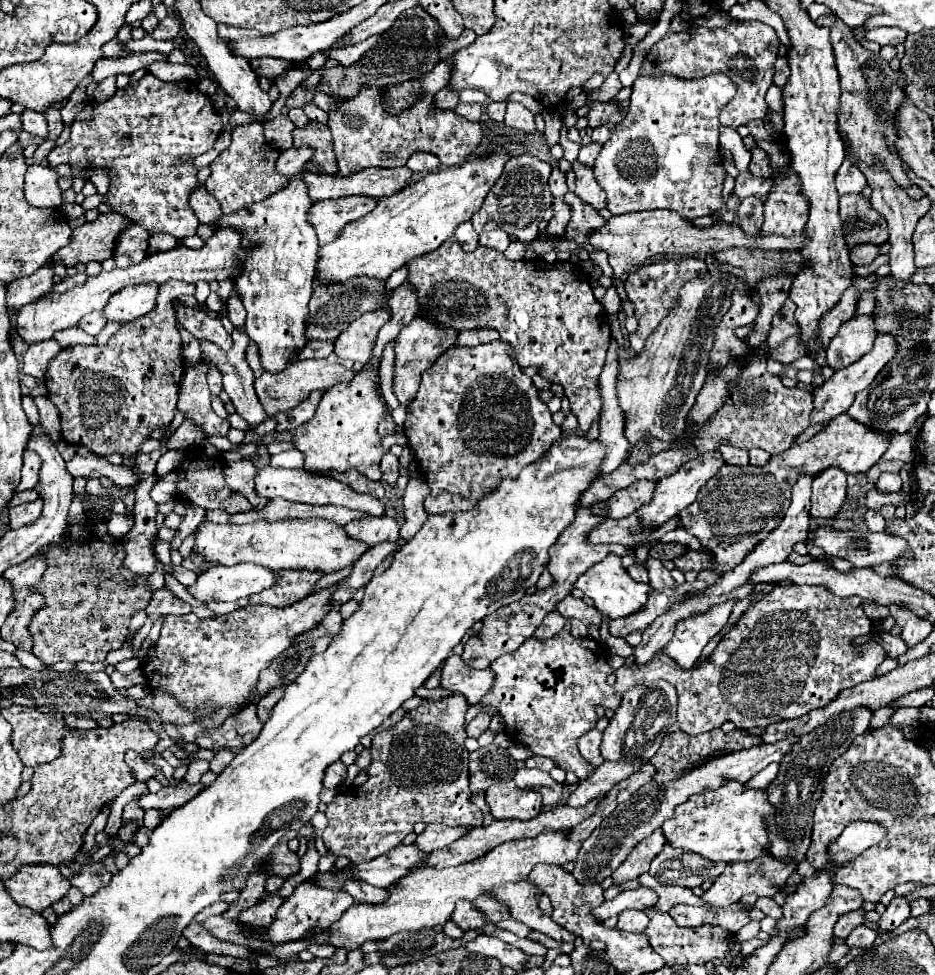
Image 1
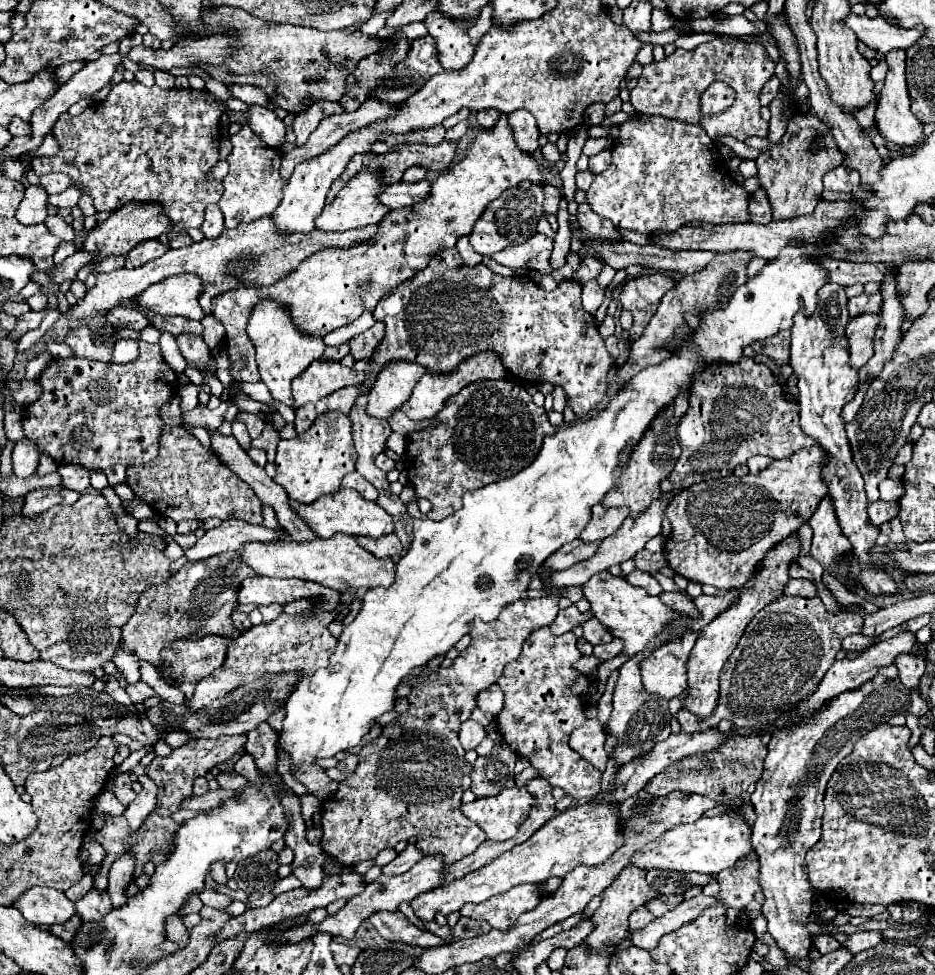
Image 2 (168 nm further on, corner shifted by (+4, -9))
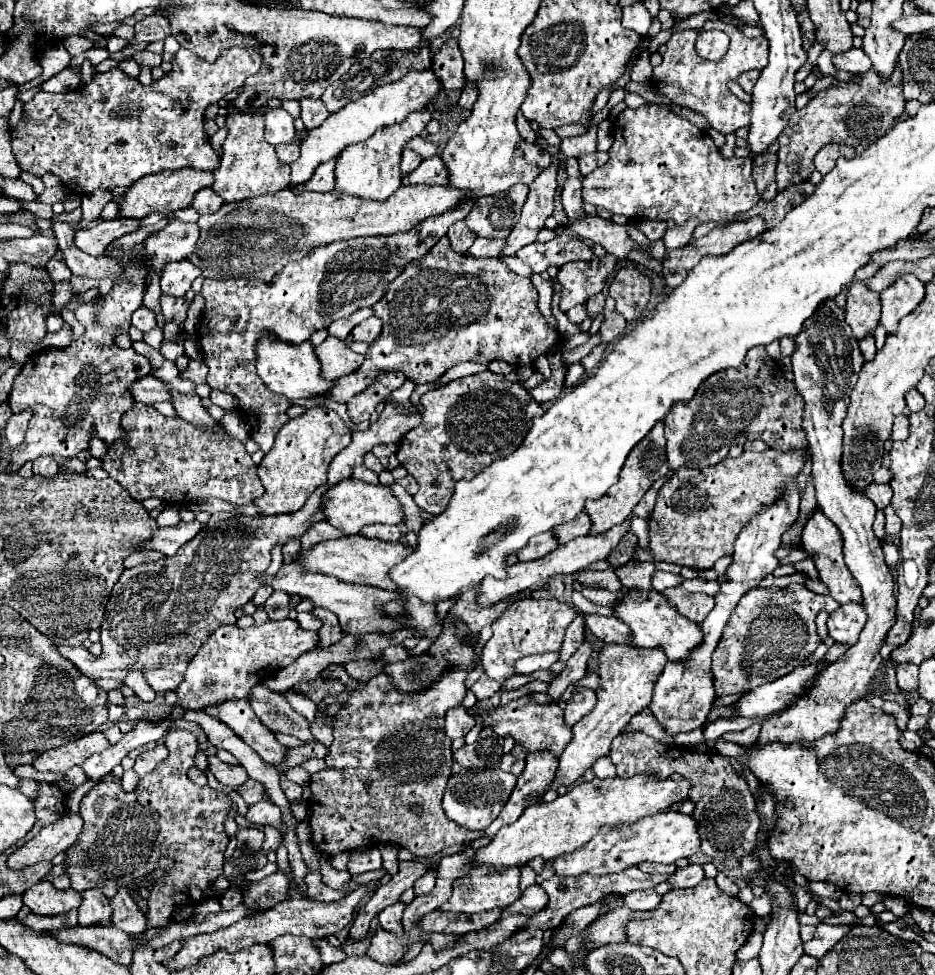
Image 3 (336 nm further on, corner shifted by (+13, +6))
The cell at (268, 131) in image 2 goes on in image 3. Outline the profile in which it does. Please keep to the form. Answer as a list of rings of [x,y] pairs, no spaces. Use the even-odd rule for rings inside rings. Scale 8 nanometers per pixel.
[[[266,106],[264,108],[264,120],[266,120],[264,132],[266,132],[266,140],[270,144],[278,146],[278,144],[294,140],[296,130],[294,130],[294,124],[292,124],[292,116],[286,110]]]

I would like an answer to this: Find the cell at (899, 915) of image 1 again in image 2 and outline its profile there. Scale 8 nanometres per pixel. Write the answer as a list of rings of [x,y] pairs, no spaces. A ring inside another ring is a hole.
[[[859,931],[859,933],[849,935],[847,941],[841,947],[845,947],[847,951],[851,951],[855,955],[855,953],[859,953],[863,949],[869,949],[869,947],[879,945],[879,941],[883,941],[881,931]]]

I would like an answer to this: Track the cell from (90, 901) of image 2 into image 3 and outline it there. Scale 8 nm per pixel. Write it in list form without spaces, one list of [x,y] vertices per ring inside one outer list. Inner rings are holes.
[[[98,888],[82,892],[82,904],[78,908],[78,922],[82,926],[90,926],[98,922],[108,924],[110,916],[112,916],[110,902]]]

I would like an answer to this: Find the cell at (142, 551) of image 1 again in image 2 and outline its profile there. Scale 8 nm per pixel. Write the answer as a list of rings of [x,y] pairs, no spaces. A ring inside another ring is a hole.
[[[139,341],[141,355],[131,363],[101,363],[91,359],[51,359],[47,369],[37,379],[41,397],[23,413],[25,437],[35,441],[55,463],[81,465],[85,469],[107,469],[111,465],[149,463],[159,451],[159,431],[163,421],[159,407],[177,393],[177,375],[169,373],[169,365],[161,357],[159,345]]]

